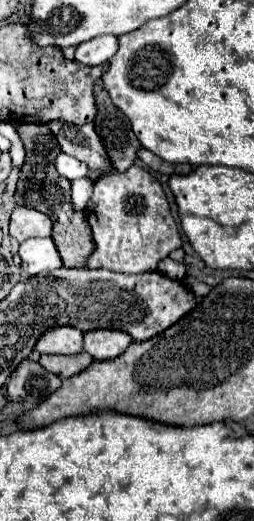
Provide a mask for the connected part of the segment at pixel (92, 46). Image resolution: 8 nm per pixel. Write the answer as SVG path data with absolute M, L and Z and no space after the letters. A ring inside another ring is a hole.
M97 36L87 40L85 44L77 46L75 60L85 66L99 66L107 62L117 52L117 38L115 36Z

